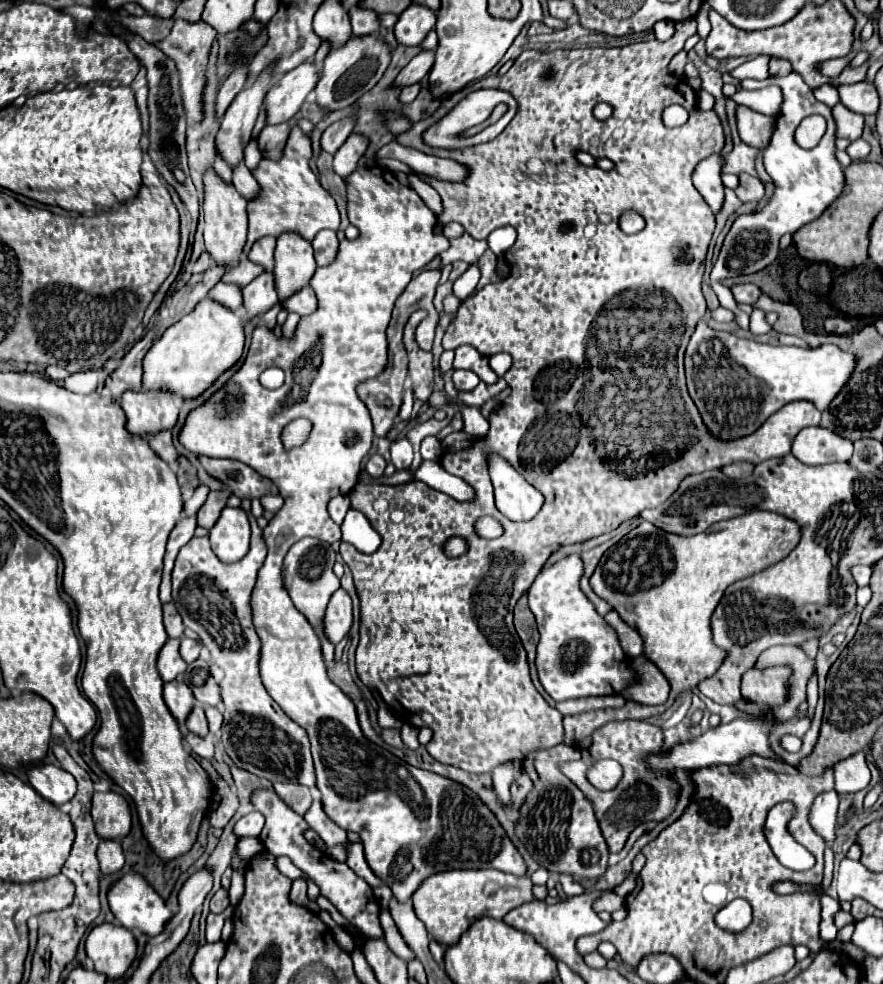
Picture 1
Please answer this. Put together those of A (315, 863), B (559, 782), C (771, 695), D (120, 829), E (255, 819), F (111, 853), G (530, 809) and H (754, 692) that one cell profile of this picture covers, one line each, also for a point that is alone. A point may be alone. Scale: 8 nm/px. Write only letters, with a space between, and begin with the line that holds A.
A
B G
C H
D
E
F

